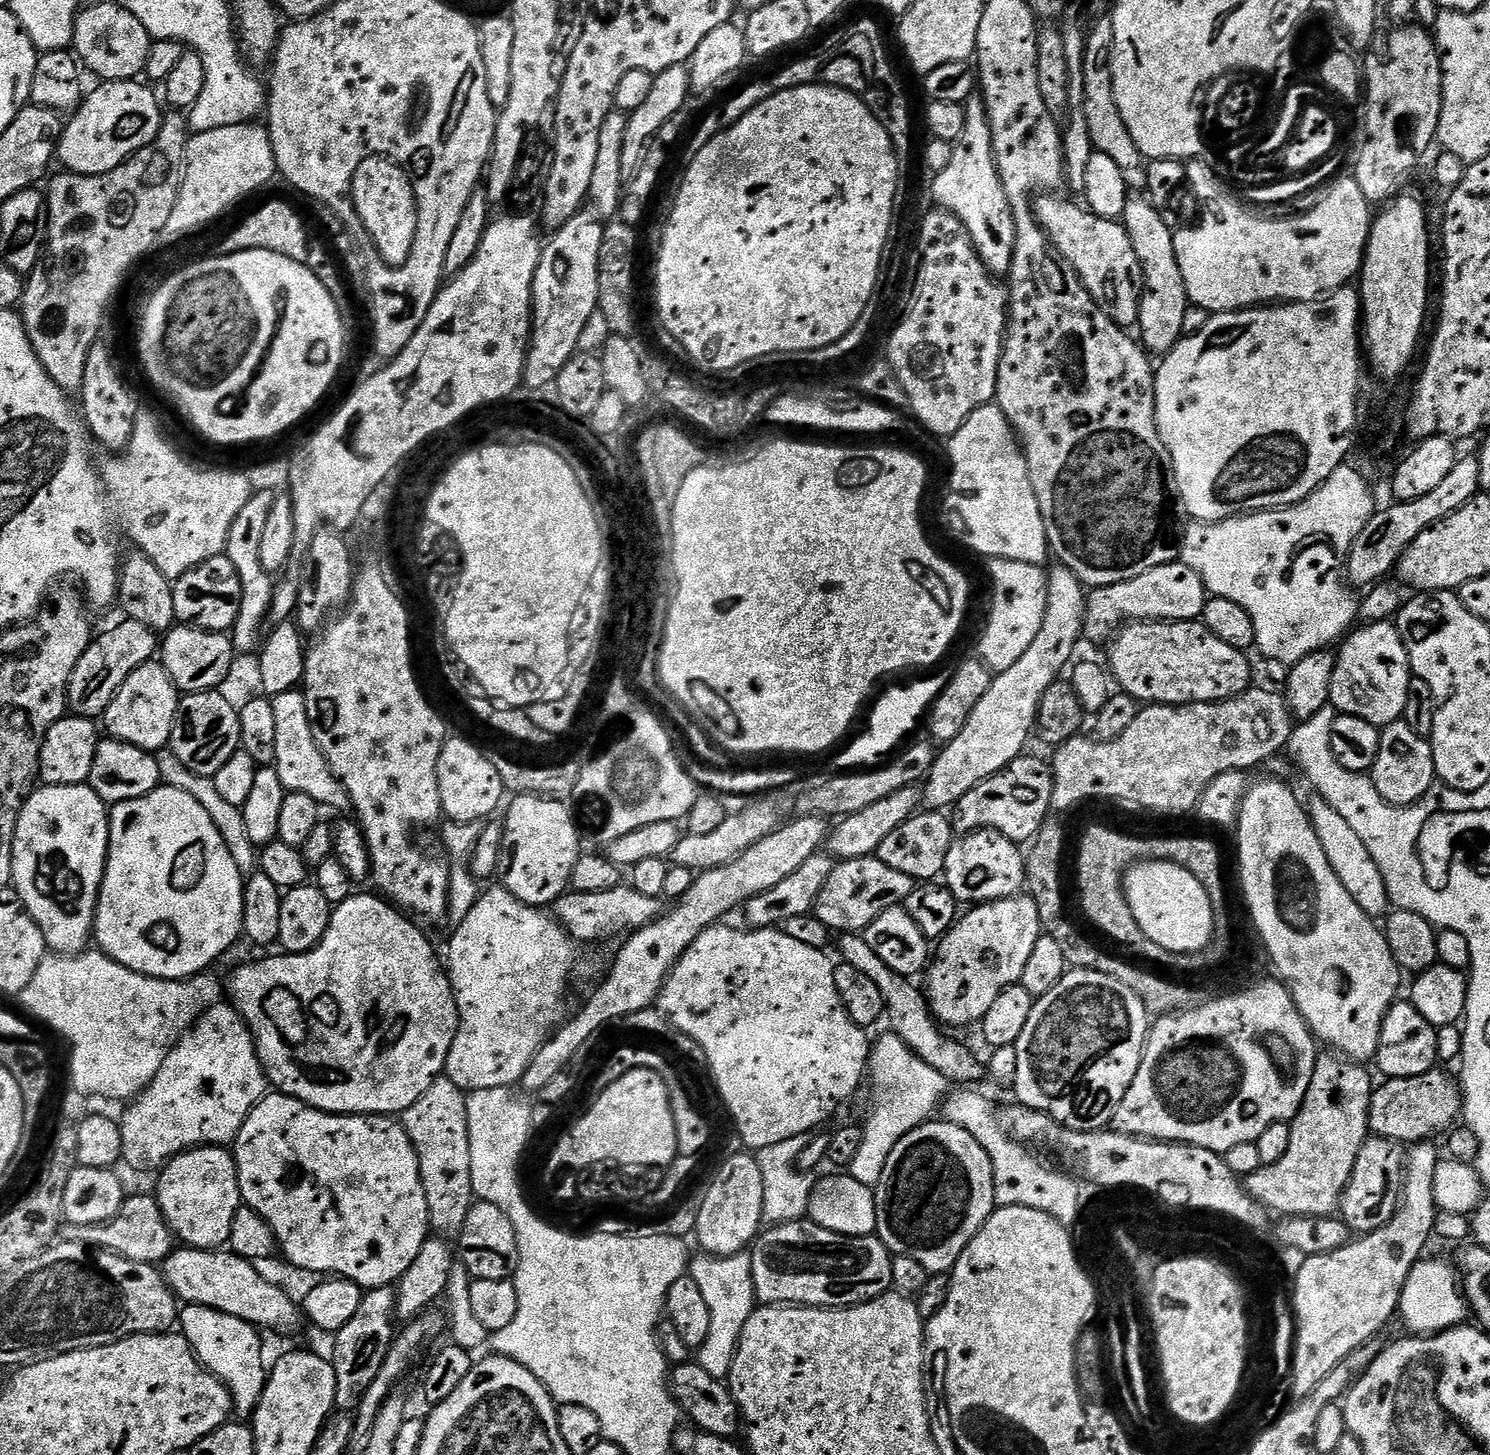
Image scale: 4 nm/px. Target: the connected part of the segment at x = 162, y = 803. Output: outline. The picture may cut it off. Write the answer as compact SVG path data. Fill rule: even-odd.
M161 786L155 788L150 794L146 794L142 798L134 798L130 802L122 802L121 804L111 805L110 815L108 818L108 864L104 868L104 881L100 887L100 901L96 903L96 926L94 929L94 940L97 944L99 951L104 952L114 962L118 962L122 966L126 966L130 970L134 970L138 974L143 976L149 976L150 978L158 978L159 980L188 980L192 976L198 975L199 972L209 971L213 967L212 963L215 962L219 956L224 956L232 947L236 944L236 939L241 939L244 930L244 882L246 876L245 873L240 871L238 862L234 862L234 858L230 854L230 850L226 846L226 842L222 838L222 834L218 830L218 826L210 818L210 814L202 806L202 802L198 802L198 798L194 798L190 794L186 794L186 790L181 788L174 788L171 786Z

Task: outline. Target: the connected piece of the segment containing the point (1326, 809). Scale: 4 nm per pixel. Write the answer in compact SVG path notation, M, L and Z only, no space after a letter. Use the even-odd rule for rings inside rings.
M1319 798L1313 801L1313 804L1310 804L1312 825L1318 834L1318 842L1322 842L1322 850L1326 850L1326 859L1330 862L1330 866L1334 866L1334 874L1338 874L1338 882L1346 886L1350 898L1354 898L1354 902L1362 906L1367 916L1387 917L1390 911L1390 901L1386 882L1382 882L1382 874L1374 863L1374 858L1370 858L1370 850L1366 850L1362 838L1358 838L1350 822L1346 822L1346 818L1342 818L1342 814L1334 810L1334 806L1330 806L1325 800Z

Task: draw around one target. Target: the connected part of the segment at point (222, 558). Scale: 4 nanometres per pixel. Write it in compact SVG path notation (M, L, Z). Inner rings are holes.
M221 554L191 568L172 585L174 614L181 625L207 632L231 633L242 606L242 578L227 554Z

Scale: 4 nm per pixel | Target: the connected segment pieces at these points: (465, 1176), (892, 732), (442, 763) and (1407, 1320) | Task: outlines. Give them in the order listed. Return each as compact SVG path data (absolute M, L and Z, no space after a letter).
M441 1076L413 1106L401 1113L406 1130L419 1159L420 1177L426 1194L431 1229L439 1235L454 1238L459 1235L466 1214L475 1201L470 1178L469 1118L467 1095L447 1076Z
M945 671L930 677L929 680L916 680L913 684L906 685L905 688L890 689L873 706L872 717L868 720L868 729L837 758L836 764L840 767L837 769L864 770L869 766L879 765L885 758L891 757L909 739L907 736L915 730L920 715L922 715L922 720L925 713L931 709L932 703L940 697L942 690L946 690L948 678L949 673Z
M449 738L438 760L438 794L444 807L443 815L458 824L475 824L489 819L488 816L506 796L504 779L498 774L496 761L468 740Z
M1422 1258L1413 1266L1400 1295L1398 1320L1409 1328L1409 1333L1417 1336L1435 1336L1447 1328L1459 1328L1470 1316L1468 1301L1458 1283L1457 1269L1444 1260L1428 1259Z

